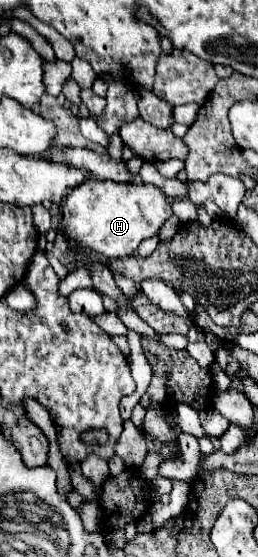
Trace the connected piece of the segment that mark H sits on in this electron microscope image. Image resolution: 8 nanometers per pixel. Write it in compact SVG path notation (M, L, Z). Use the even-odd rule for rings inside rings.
M86 179L66 197L62 205L62 221L68 237L106 259L130 257L144 239L160 233L170 215L172 205L164 191L146 183Z

